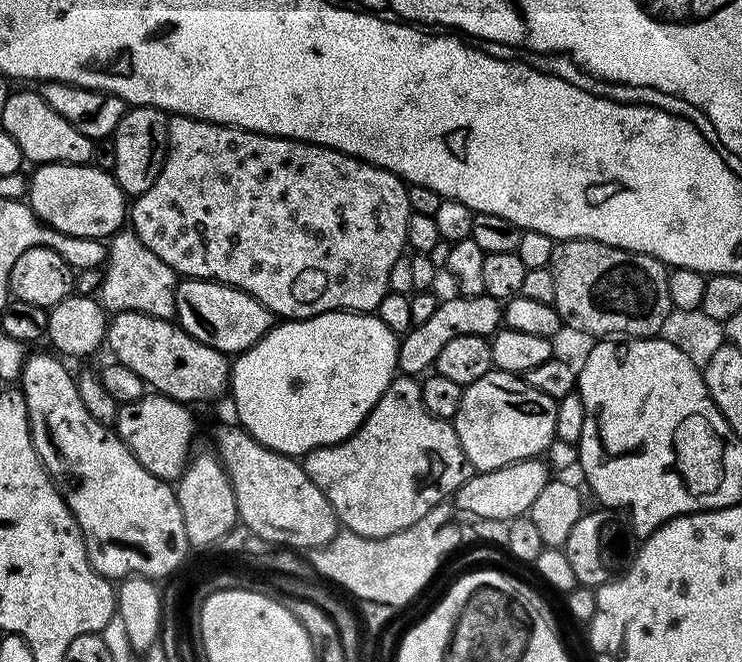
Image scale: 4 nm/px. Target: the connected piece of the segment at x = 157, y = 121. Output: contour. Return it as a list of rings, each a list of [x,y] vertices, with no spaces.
[[[132,106],[125,111],[122,122],[118,122],[110,138],[110,145],[112,144],[110,172],[128,198],[146,194],[146,190],[150,190],[150,186],[158,182],[158,174],[162,174],[162,166],[168,156],[169,119],[169,113],[160,108]]]

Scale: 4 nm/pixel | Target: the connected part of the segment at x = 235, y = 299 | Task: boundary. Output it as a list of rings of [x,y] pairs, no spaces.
[[[183,279],[174,293],[174,310],[180,326],[192,337],[228,356],[257,344],[274,322],[271,312],[257,299],[231,285],[209,280]]]

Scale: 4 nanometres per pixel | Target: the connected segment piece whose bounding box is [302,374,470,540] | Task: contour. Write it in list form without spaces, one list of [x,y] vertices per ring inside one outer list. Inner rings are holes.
[[[397,375],[395,380],[390,382],[390,386],[386,390],[386,394],[382,394],[382,398],[378,398],[378,402],[374,406],[374,410],[370,410],[370,414],[362,422],[362,426],[350,438],[346,438],[337,444],[331,444],[325,448],[316,448],[313,452],[309,452],[303,457],[304,473],[310,478],[310,482],[314,482],[314,486],[318,486],[318,490],[322,490],[322,494],[330,502],[330,506],[336,512],[337,521],[347,531],[365,536],[366,538],[374,538],[380,540],[384,536],[390,534],[398,534],[402,530],[406,530],[410,526],[414,526],[420,520],[428,520],[431,512],[443,502],[444,499],[455,497],[456,491],[467,482],[470,475],[470,465],[466,454],[462,450],[462,442],[458,442],[458,434],[455,427],[447,419],[440,419],[434,415],[424,404],[423,390],[419,379]]]

